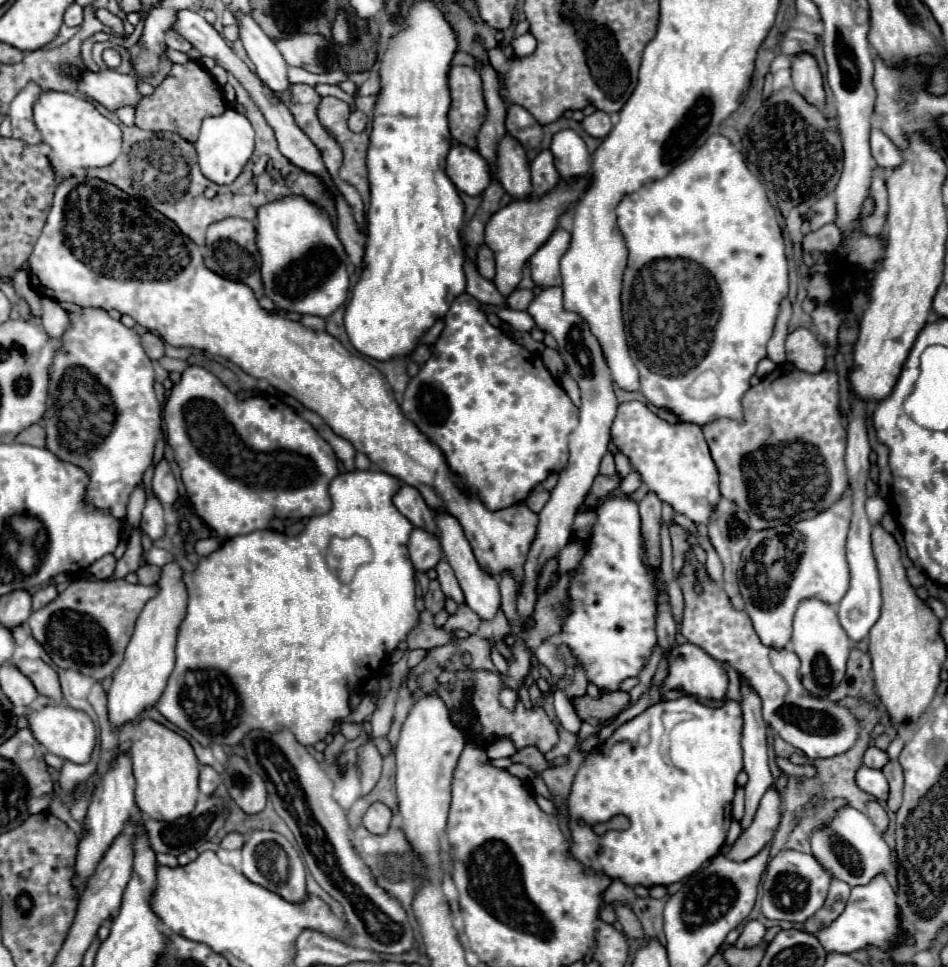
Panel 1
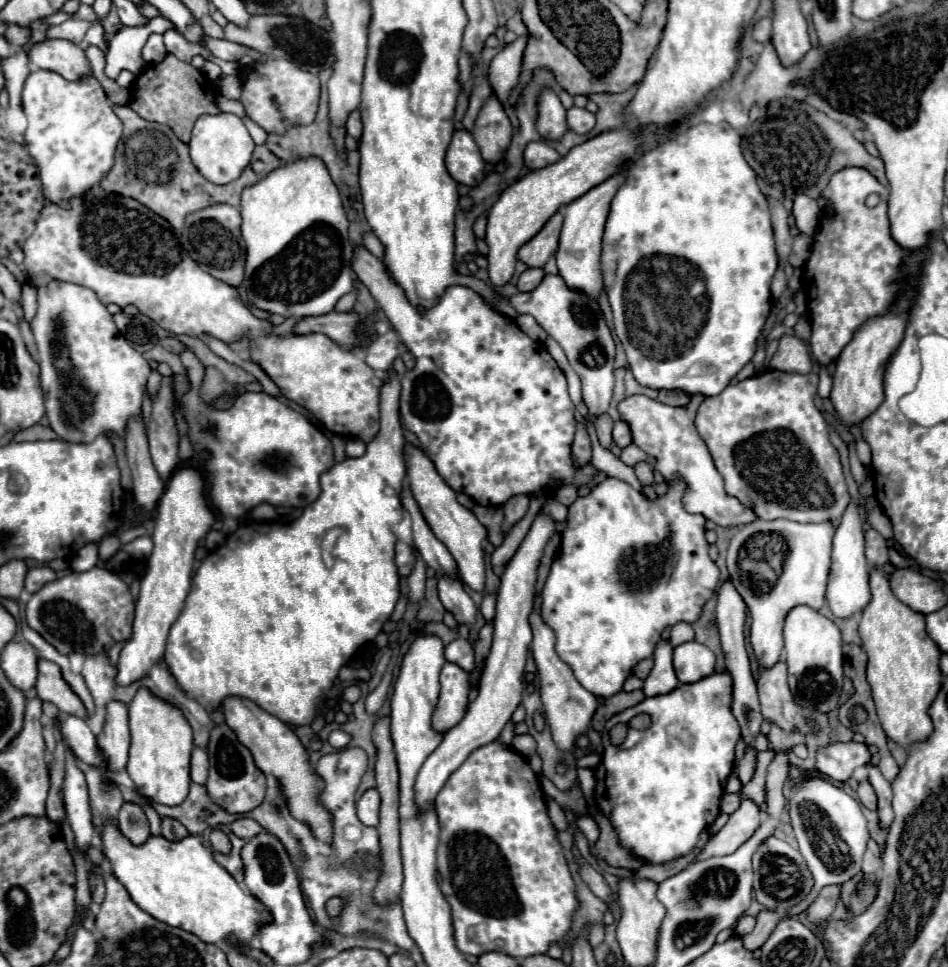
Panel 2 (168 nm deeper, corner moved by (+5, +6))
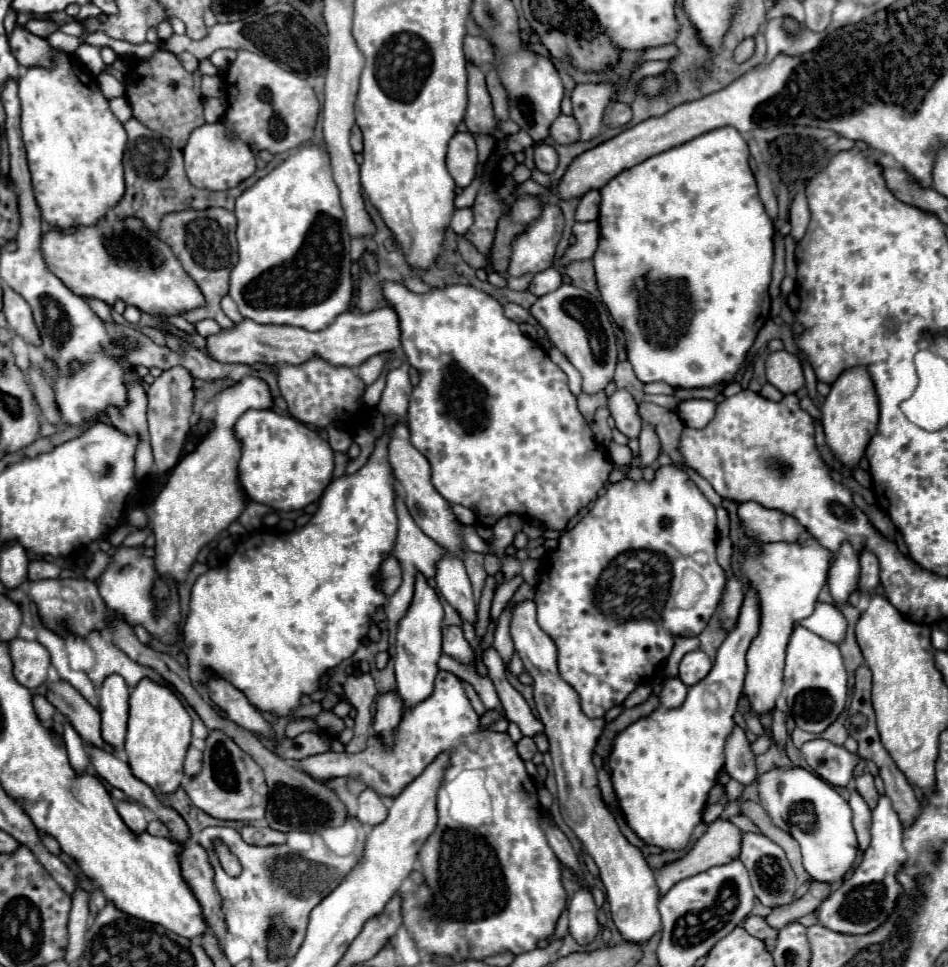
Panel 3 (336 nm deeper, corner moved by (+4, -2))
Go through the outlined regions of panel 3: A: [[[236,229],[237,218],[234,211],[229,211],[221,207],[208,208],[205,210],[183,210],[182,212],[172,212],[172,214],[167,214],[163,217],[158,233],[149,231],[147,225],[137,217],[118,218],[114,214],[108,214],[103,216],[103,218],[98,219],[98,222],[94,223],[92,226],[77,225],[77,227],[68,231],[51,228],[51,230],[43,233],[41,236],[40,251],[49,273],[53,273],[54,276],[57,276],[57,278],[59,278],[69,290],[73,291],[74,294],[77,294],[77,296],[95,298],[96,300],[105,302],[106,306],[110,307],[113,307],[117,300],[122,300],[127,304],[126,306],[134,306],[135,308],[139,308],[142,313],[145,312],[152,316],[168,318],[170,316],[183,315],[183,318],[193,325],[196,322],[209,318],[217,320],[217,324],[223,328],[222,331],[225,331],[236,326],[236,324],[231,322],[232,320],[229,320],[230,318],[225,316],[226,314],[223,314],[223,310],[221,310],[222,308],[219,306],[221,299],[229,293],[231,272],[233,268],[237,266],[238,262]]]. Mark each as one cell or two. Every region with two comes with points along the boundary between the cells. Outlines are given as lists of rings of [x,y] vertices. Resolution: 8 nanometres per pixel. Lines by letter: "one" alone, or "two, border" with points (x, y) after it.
A: two, border (158, 233), (205, 298), (206, 303), (202, 308), (181, 314)

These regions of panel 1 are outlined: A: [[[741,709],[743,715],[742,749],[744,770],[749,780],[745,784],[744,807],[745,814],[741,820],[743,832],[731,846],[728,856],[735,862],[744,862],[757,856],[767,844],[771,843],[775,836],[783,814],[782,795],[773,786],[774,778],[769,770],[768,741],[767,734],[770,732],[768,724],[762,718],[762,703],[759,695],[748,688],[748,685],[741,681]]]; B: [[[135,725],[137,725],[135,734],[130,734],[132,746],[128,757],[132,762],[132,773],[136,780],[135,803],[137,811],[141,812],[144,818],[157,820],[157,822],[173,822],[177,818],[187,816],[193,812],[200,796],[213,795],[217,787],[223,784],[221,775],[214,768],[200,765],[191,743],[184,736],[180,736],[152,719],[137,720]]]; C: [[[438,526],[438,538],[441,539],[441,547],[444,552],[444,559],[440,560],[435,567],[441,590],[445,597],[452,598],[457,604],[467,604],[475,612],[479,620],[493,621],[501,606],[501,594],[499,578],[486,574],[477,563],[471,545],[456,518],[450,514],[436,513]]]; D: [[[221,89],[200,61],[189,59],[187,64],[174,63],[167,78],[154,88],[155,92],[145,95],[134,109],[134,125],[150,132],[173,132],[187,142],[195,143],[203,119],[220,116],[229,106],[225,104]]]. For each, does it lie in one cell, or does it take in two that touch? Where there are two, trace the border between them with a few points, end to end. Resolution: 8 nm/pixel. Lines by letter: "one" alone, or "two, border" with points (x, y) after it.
A: two, border (772, 787), (769, 787), (760, 798), (752, 821), (743, 831)
B: two, border (200, 765), (197, 784), (201, 795)
C: two, border (445, 558), (458, 582), (464, 602)
D: one

